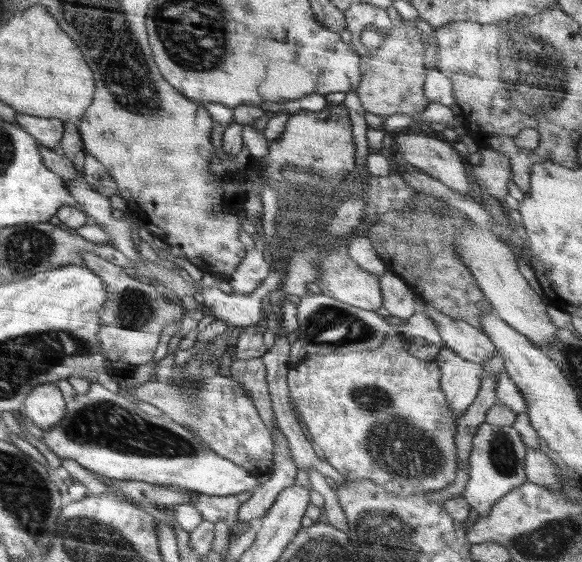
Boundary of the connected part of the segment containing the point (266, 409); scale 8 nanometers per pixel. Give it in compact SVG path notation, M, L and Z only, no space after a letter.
M261 358L246 361L237 360L232 361L230 366L227 369L230 372L230 378L244 387L246 396L254 405L272 436L276 418L268 392L268 382L266 382L267 369L264 367L263 361Z

